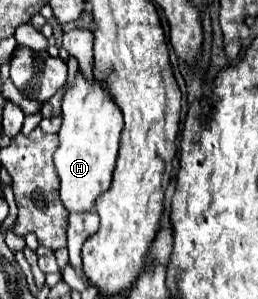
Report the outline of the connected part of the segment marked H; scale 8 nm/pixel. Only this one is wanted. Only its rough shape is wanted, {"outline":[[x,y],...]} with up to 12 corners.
{"outline":[[99,82],[63,98],[55,170],[69,212],[109,190],[123,116]]}

